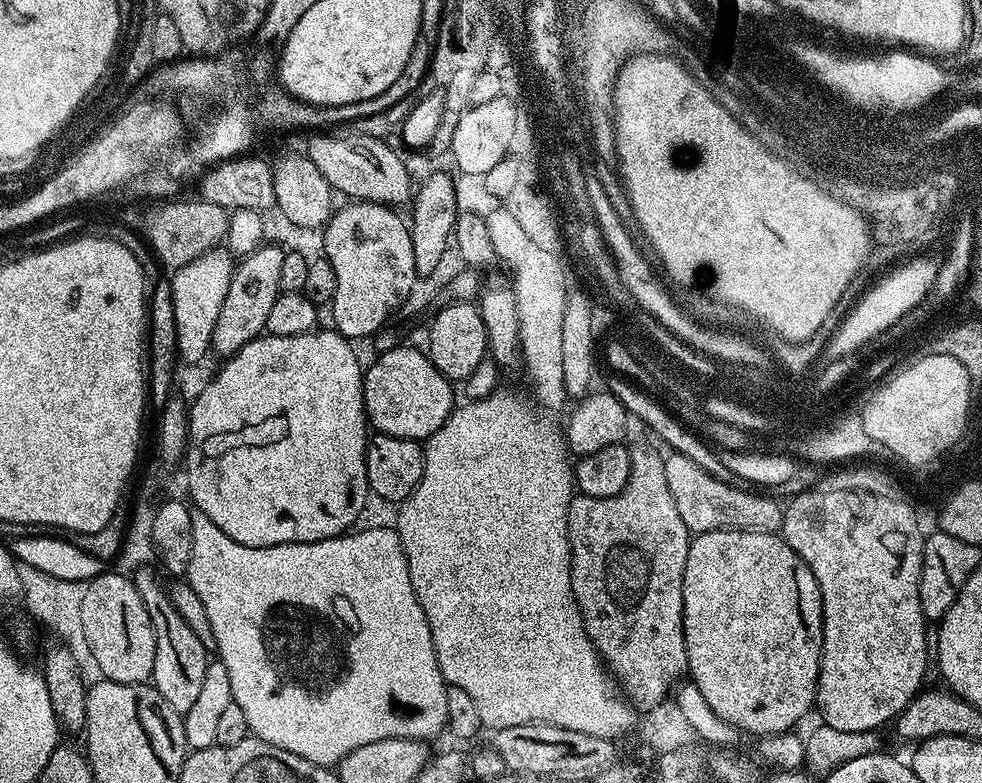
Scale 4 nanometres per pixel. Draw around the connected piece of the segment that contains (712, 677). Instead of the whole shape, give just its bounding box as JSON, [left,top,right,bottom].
[682,528,824,737]

